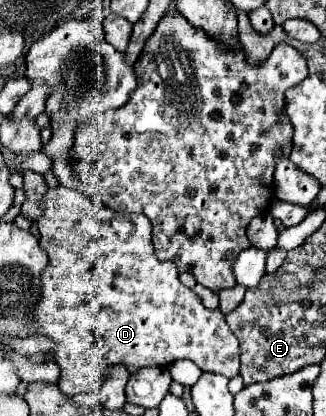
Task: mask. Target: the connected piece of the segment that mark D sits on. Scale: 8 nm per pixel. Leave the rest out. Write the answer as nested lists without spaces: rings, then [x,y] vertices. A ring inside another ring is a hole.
[[[63,186],[57,188],[49,188],[41,200],[41,216],[37,218],[37,230],[39,230],[39,246],[47,252],[49,256],[49,266],[43,272],[43,294],[41,294],[41,302],[35,310],[35,324],[37,324],[37,334],[45,334],[55,342],[55,362],[61,368],[61,376],[59,376],[59,390],[65,392],[67,396],[75,396],[81,392],[99,392],[105,374],[107,374],[107,366],[109,364],[125,364],[133,370],[139,370],[141,366],[169,366],[171,362],[179,360],[179,358],[189,358],[193,360],[203,372],[213,372],[213,374],[223,374],[227,378],[233,378],[239,374],[239,344],[235,334],[231,332],[231,328],[225,322],[225,314],[215,308],[215,310],[207,310],[201,300],[179,282],[179,270],[175,268],[173,262],[161,262],[155,256],[153,250],[153,242],[151,242],[151,222],[143,216],[143,214],[129,214],[129,212],[115,212],[115,210],[107,210],[105,206],[93,204],[89,202],[89,198],[85,198],[83,194],[79,194],[77,190],[69,190]]]

